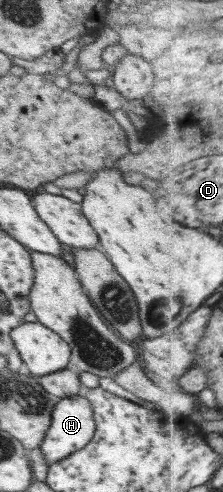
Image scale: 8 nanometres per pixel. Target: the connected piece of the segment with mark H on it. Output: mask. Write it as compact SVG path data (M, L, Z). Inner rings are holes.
M82 393L59 399L52 408L48 429L38 447L47 467L84 447L94 430L92 408Z

